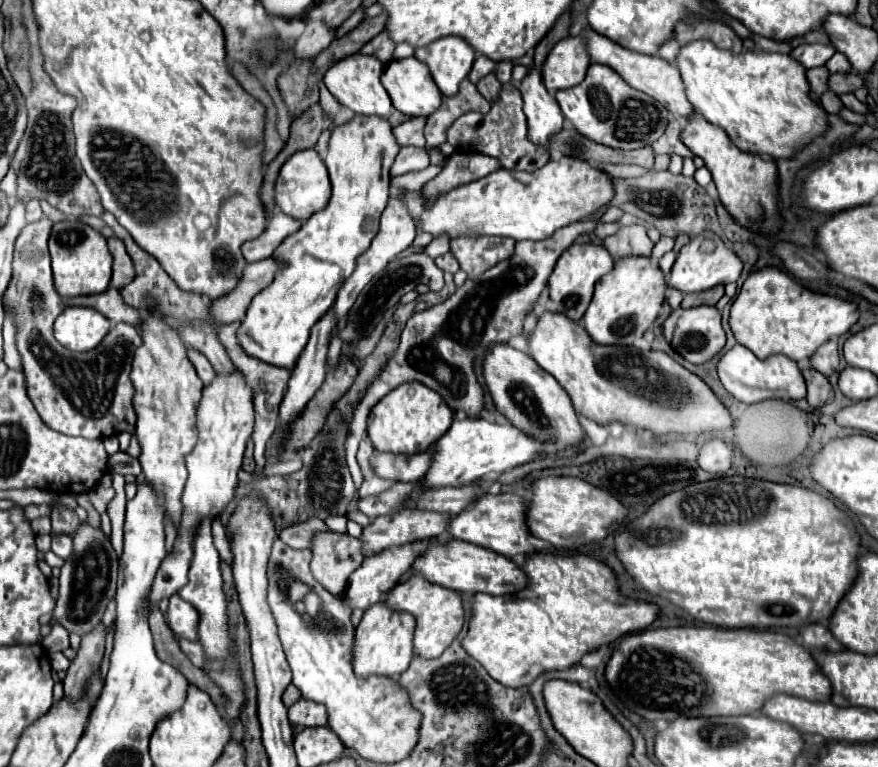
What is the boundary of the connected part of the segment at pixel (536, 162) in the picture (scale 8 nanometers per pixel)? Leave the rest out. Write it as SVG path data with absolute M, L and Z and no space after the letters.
M503 84L499 98L493 102L489 114L479 112L465 112L459 116L449 128L447 128L447 142L461 152L481 152L493 158L499 158L501 166L507 170L523 170L523 172L535 172L537 168L545 166L549 162L549 152L527 140L527 118L521 110L523 98L517 86Z

